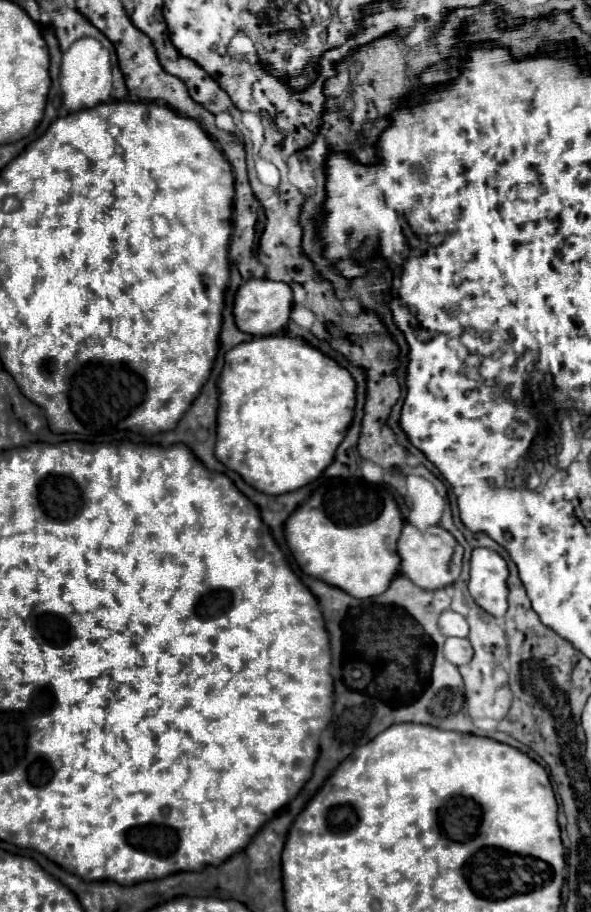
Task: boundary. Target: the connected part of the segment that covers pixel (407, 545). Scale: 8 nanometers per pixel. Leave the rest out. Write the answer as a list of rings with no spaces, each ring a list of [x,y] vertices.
[[[410,523],[404,525],[402,535],[398,539],[398,555],[402,557],[402,567],[400,571],[412,579],[412,583],[416,583],[422,589],[442,589],[446,585],[452,585],[462,571],[462,557],[464,557],[464,549],[462,545],[452,537],[452,533],[448,533],[444,527],[434,525],[428,529],[418,529]]]

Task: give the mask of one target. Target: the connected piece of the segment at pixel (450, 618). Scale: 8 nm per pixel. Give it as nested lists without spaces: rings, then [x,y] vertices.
[[[450,609],[444,611],[440,615],[438,625],[440,625],[440,631],[444,637],[466,637],[468,635],[468,623],[456,611],[450,611]]]

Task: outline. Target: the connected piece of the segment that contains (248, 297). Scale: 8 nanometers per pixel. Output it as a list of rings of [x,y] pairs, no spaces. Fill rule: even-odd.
[[[250,279],[240,285],[236,299],[234,299],[234,319],[240,331],[262,337],[262,335],[276,335],[284,331],[292,311],[292,289],[284,281],[270,281],[270,279]]]

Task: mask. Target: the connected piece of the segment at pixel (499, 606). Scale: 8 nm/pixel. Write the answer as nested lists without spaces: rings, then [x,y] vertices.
[[[478,547],[470,561],[470,595],[474,601],[494,617],[504,617],[508,609],[508,565],[492,549]]]

